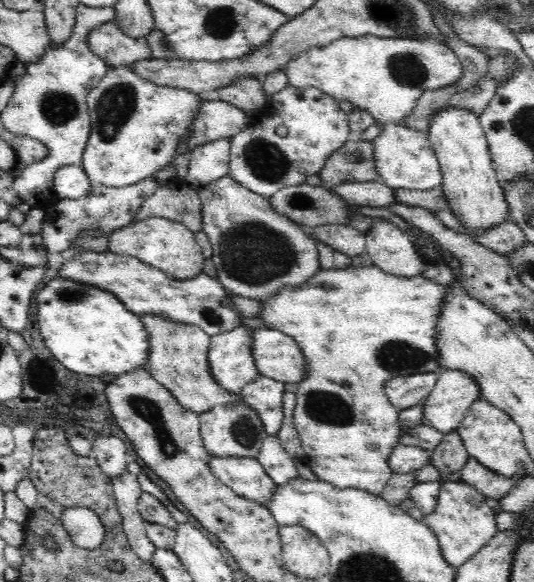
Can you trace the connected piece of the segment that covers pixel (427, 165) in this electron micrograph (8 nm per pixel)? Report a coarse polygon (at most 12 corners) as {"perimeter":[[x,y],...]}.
{"perimeter":[[381,126],[374,166],[392,189],[441,187],[425,133]]}

